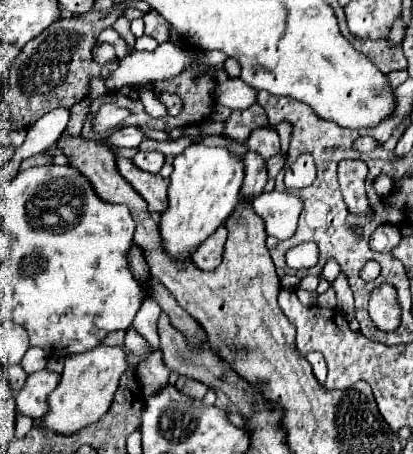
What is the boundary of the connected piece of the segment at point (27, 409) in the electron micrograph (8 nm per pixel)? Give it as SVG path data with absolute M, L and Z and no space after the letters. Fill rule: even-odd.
M39 370L29 374L23 390L17 394L17 412L27 414L31 418L45 416L49 412L47 396L59 384L59 374L49 370Z

